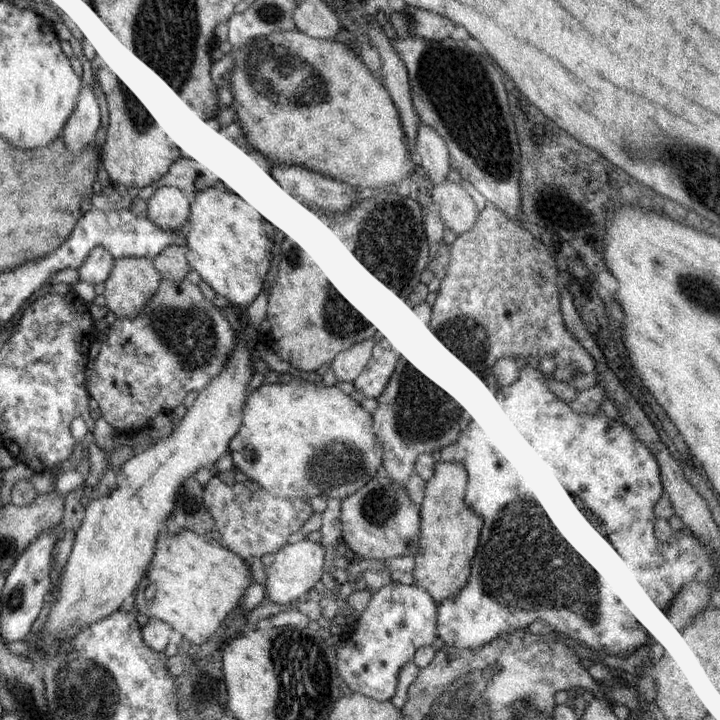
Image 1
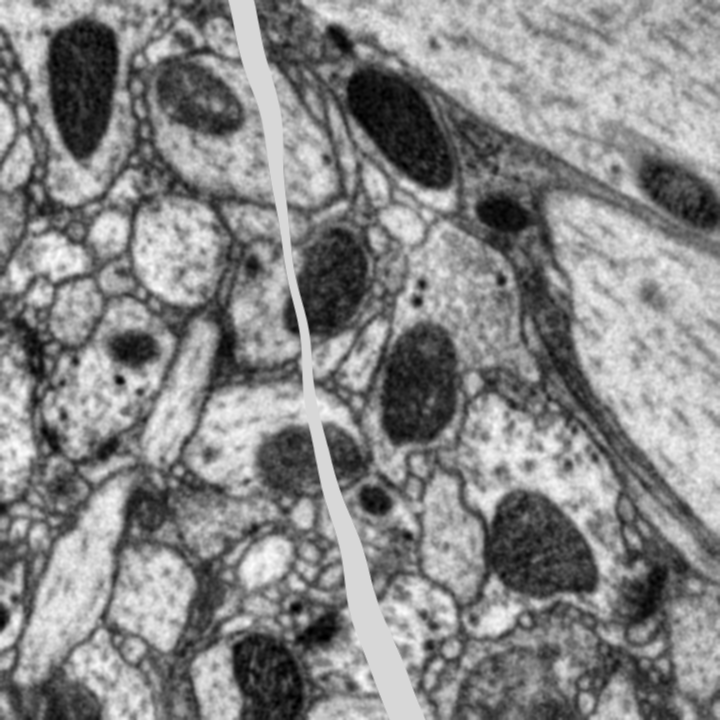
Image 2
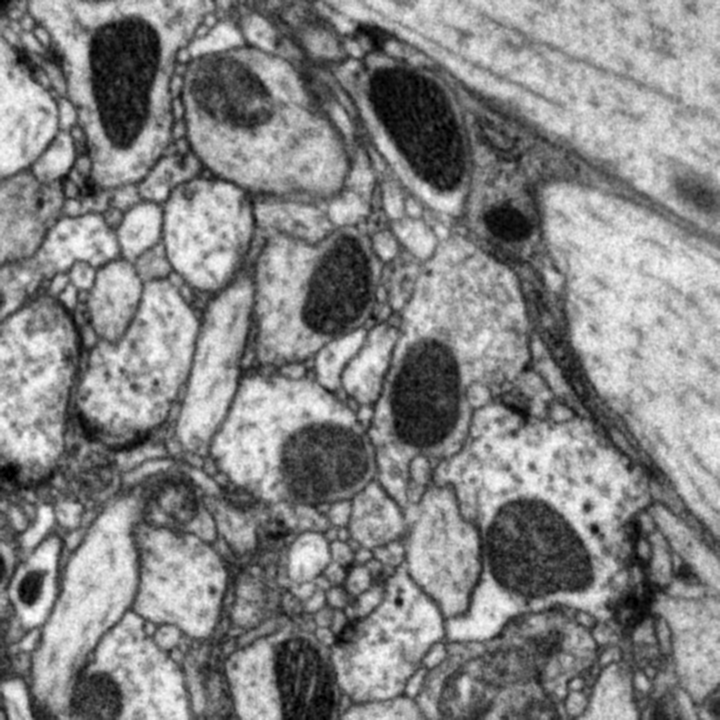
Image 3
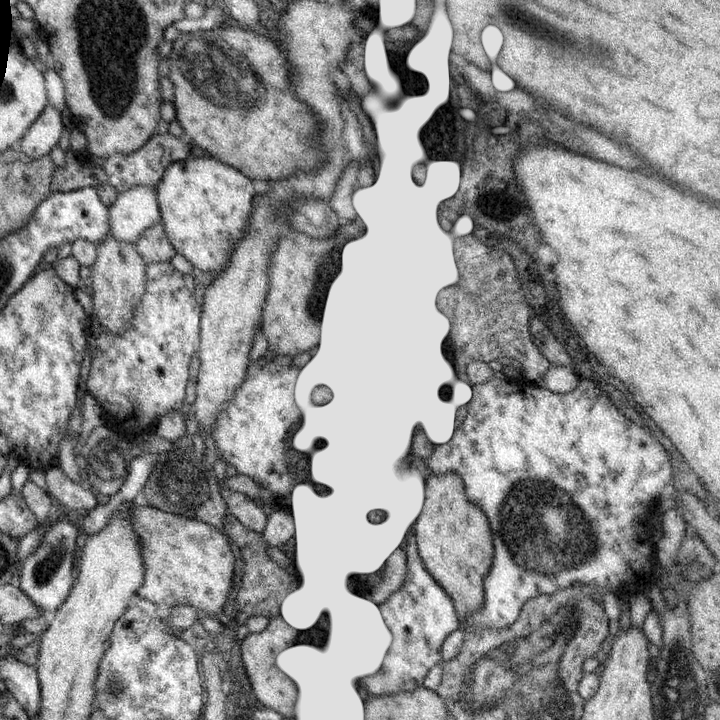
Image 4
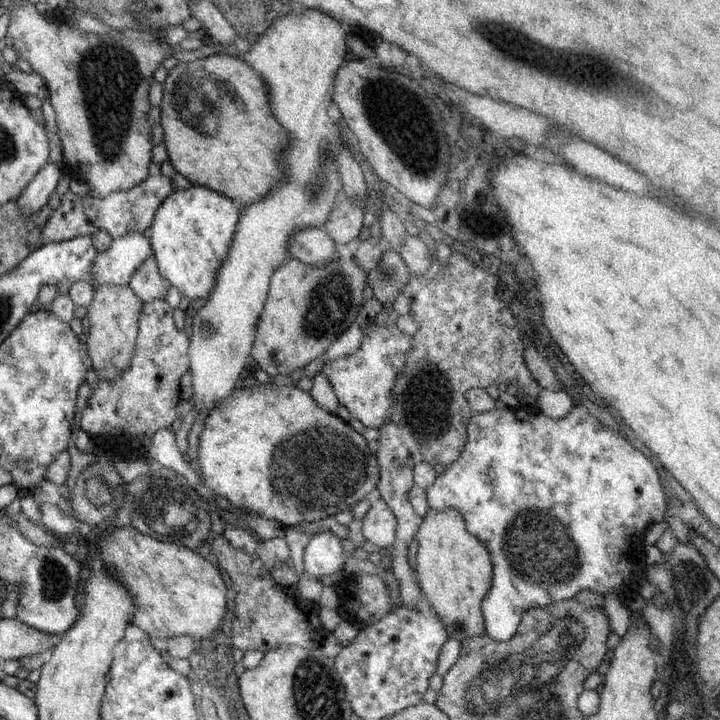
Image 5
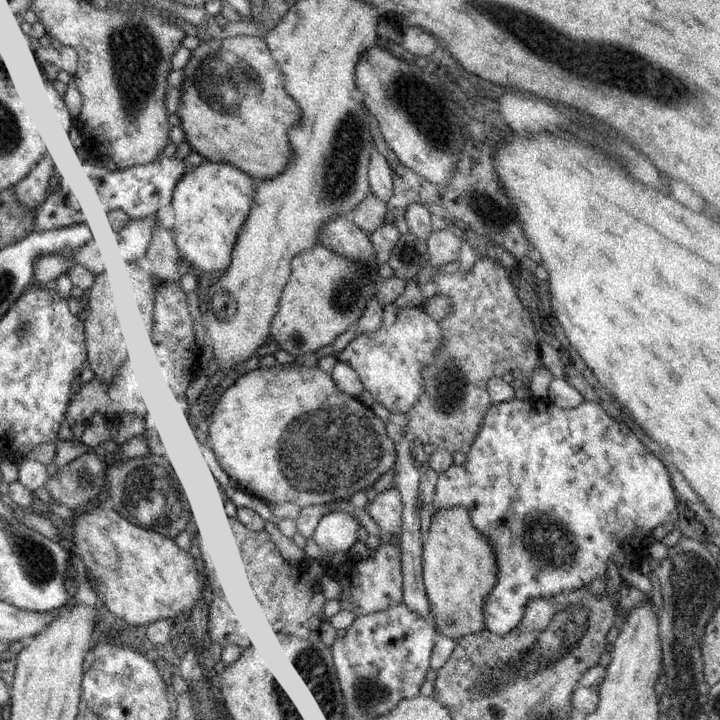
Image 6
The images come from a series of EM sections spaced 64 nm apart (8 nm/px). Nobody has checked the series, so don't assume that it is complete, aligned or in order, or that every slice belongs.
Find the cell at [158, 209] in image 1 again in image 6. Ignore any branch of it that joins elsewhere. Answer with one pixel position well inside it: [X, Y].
[128, 246]

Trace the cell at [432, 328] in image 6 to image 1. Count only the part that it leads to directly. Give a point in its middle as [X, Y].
[373, 382]

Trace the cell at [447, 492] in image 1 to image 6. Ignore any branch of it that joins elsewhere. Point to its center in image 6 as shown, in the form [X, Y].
[459, 568]

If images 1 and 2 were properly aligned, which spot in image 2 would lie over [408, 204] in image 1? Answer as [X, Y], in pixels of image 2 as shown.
[354, 226]

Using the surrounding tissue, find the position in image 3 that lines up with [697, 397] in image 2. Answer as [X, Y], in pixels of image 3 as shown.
[716, 407]

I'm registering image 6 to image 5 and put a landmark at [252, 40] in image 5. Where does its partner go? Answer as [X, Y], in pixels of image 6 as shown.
[277, 23]

